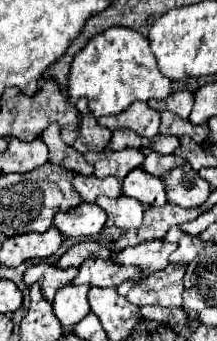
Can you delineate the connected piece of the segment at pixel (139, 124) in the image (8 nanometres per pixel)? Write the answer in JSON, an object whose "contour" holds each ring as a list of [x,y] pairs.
{"contour":[[[133,103],[129,109],[121,111],[119,115],[101,117],[97,123],[101,127],[109,127],[111,131],[127,127],[139,133],[141,137],[155,137],[159,133],[159,113],[153,111],[147,103]]]}

